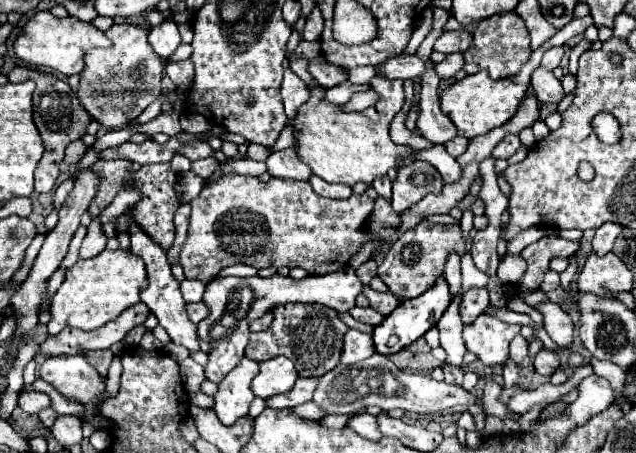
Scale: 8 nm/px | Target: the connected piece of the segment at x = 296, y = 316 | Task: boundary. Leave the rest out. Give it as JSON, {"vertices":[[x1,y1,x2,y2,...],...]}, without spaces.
{"vertices":[[283,303,273,309,273,323,267,331,251,333,245,355,253,361,269,361,277,355,285,355,295,363,299,377,321,377,331,371,341,357,343,335,349,327,337,317,337,311,331,311,323,305,303,305,303,303]]}

